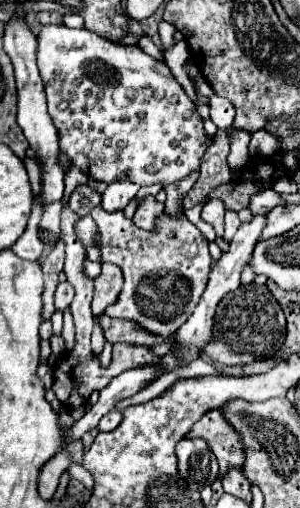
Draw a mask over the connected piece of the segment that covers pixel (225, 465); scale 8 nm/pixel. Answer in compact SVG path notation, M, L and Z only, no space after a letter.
M212 409L206 415L202 415L202 419L198 419L194 423L188 437L190 439L202 437L210 443L210 449L214 451L218 465L220 465L218 479L222 479L230 469L242 467L244 455L242 455L240 439L238 439L238 435L234 435L234 429L222 419L220 411Z

